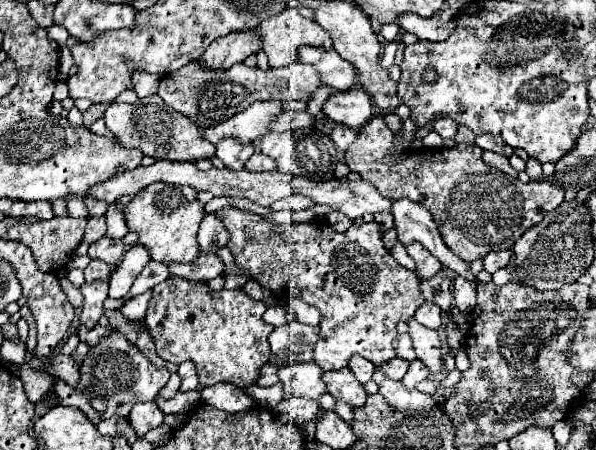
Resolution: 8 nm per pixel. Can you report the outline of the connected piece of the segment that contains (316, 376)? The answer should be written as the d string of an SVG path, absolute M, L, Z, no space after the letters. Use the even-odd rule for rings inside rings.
M295 363L281 369L281 381L285 383L285 397L305 397L319 399L327 389L323 385L323 369L311 363Z

